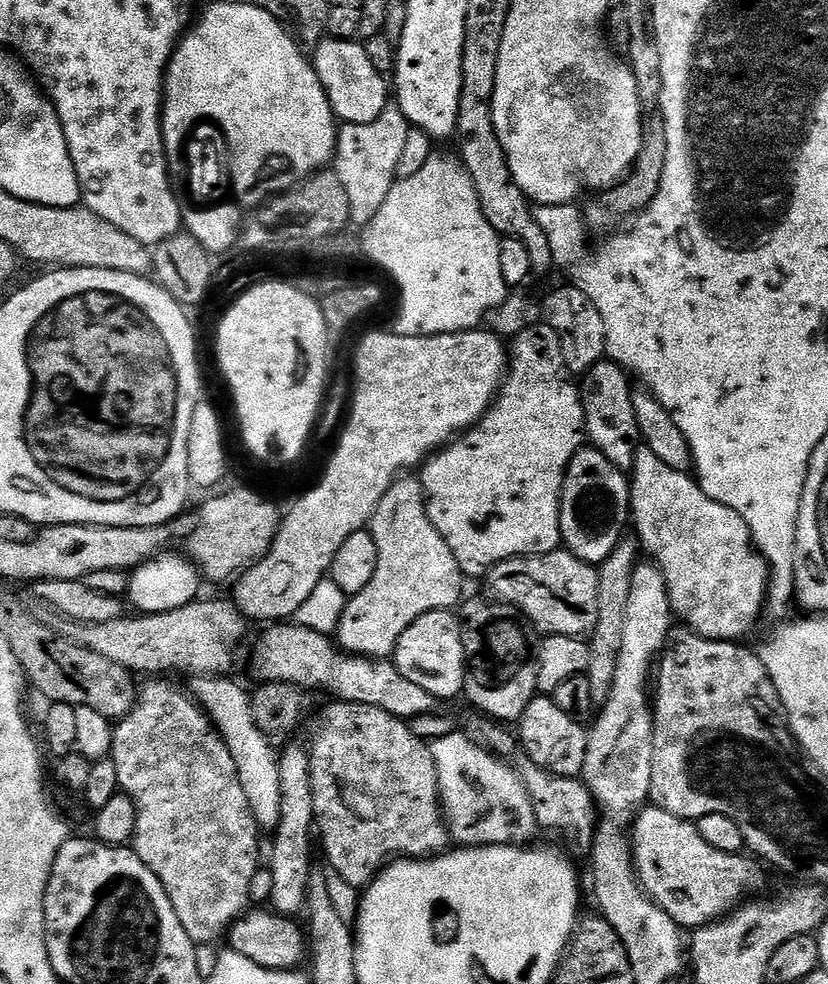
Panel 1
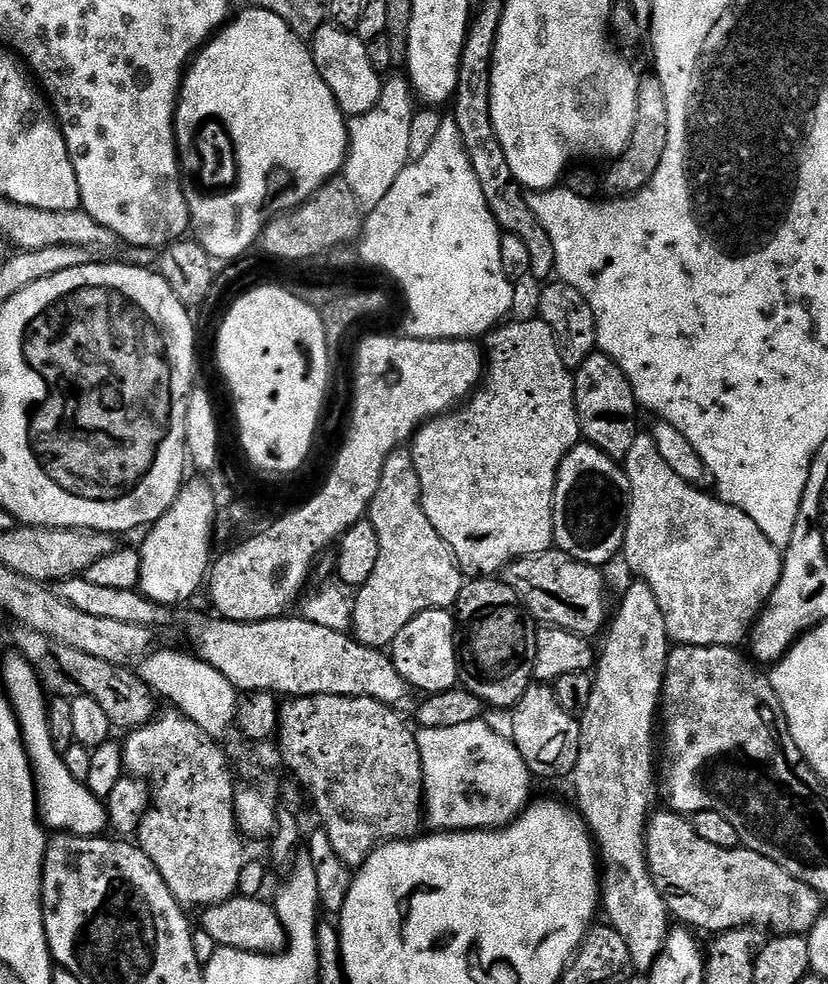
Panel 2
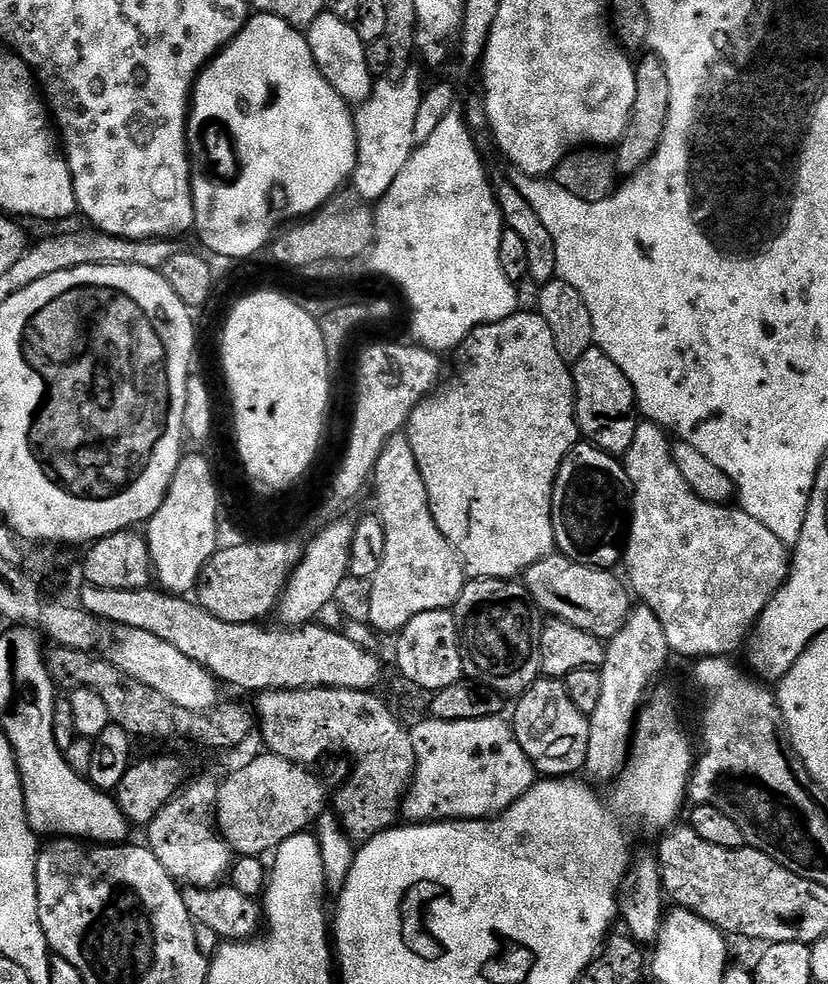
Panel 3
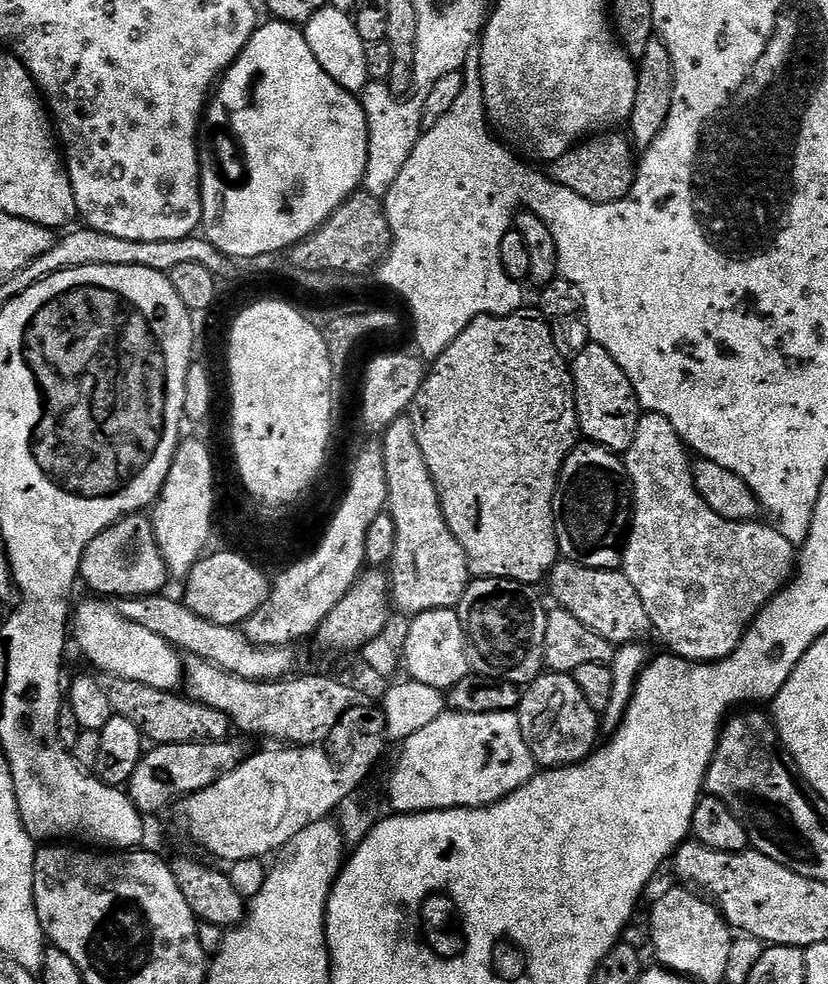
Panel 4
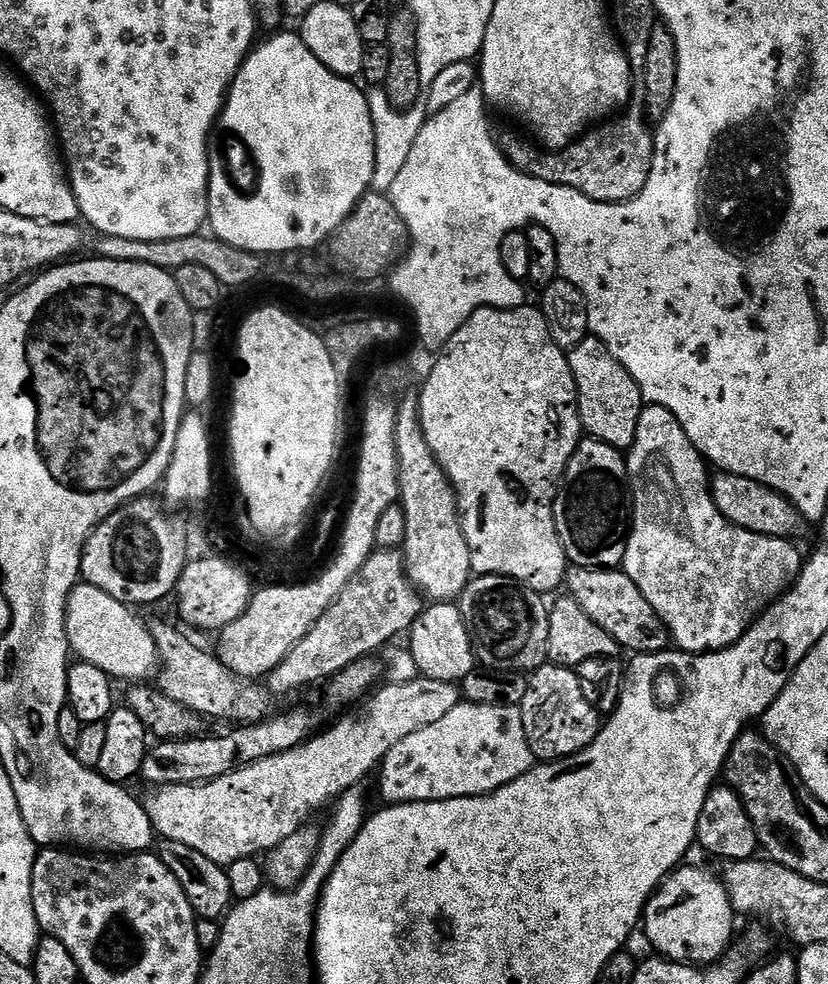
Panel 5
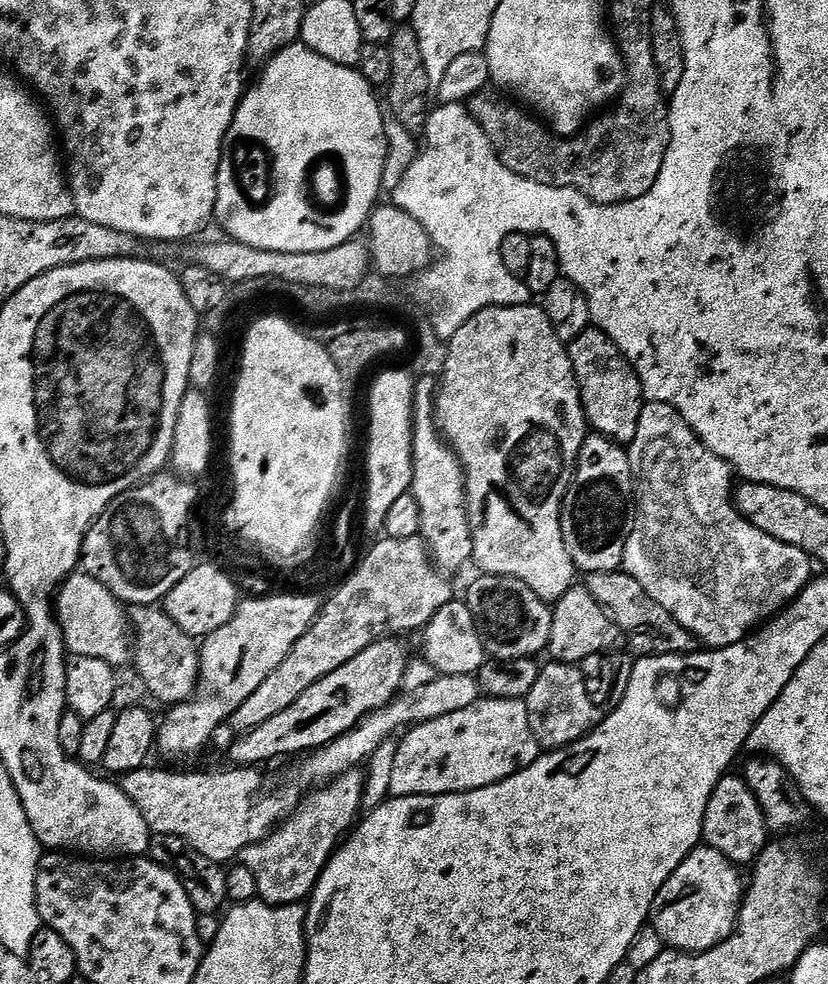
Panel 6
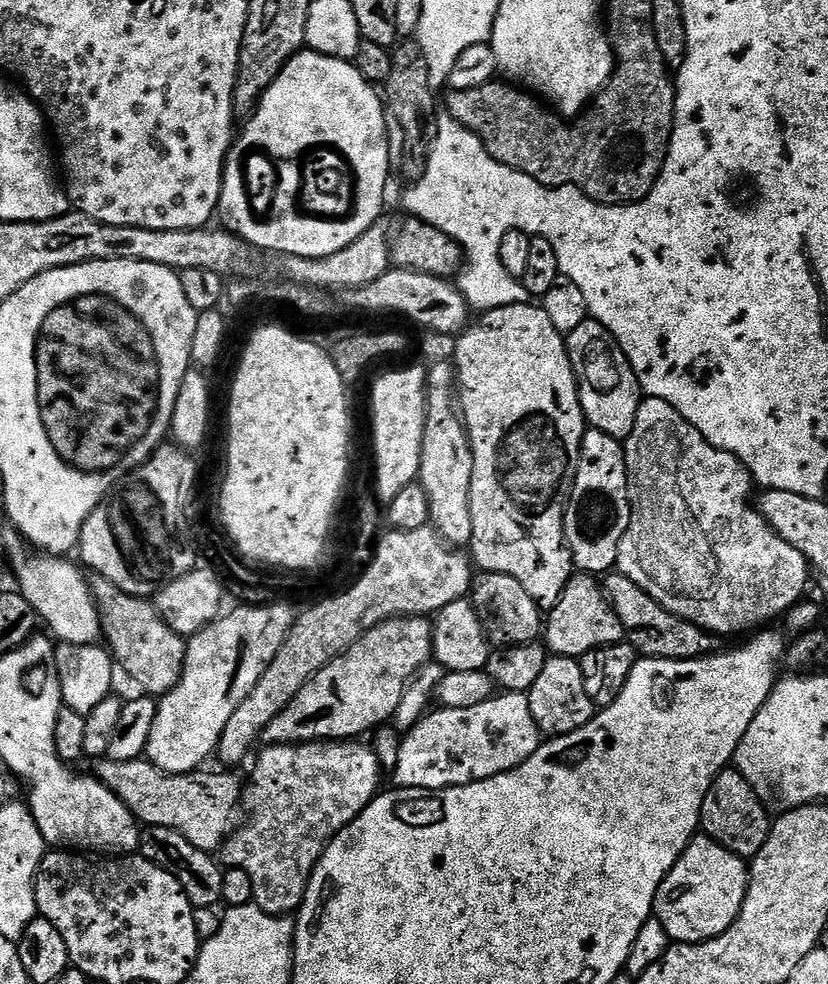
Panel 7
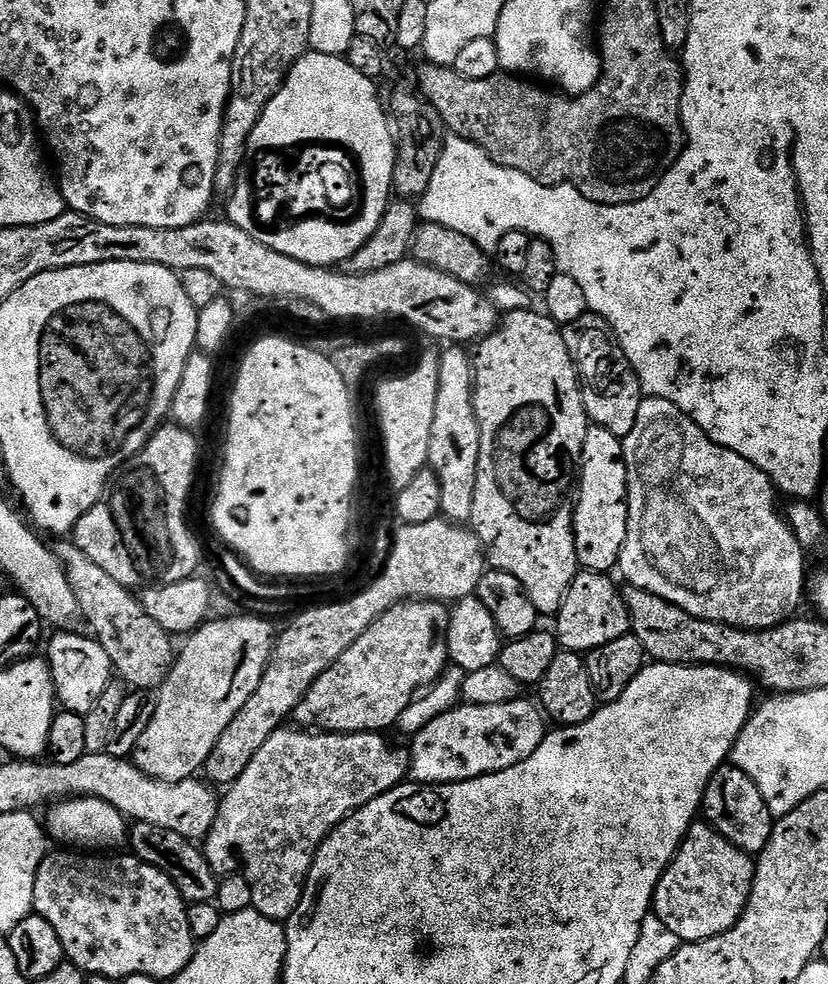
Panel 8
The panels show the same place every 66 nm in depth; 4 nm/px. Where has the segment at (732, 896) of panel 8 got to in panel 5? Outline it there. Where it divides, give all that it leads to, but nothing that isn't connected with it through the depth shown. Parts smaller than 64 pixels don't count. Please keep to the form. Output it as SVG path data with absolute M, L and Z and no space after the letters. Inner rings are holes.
M681 866L667 876L656 894L648 899L642 927L653 949L663 959L676 960L679 964L707 966L724 959L733 947L732 919L732 903L723 879L708 868Z

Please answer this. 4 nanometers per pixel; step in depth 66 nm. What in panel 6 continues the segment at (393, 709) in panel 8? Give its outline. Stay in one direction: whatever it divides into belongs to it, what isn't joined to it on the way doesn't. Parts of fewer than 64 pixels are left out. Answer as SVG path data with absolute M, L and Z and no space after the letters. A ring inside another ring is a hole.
M396 638L375 640L362 650L362 654L354 654L354 658L338 666L338 670L330 670L326 678L318 678L318 682L314 682L314 686L304 691L295 702L290 702L282 714L274 714L274 718L262 722L262 726L254 726L254 730L239 733L228 752L231 763L251 768L268 764L279 756L299 757L315 752L346 734L362 717L396 699L410 663L410 655L400 642Z

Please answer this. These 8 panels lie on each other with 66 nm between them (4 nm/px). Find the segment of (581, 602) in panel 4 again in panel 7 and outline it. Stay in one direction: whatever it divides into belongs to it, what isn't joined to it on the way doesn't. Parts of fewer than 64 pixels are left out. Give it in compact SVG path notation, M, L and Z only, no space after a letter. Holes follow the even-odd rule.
M608 574L603 577L602 587L622 622L627 643L631 644L641 657L654 660L699 660L701 656L711 656L717 651L718 640L713 633L666 611L657 600L650 598L650 594L646 594L646 590L630 582L630 578Z

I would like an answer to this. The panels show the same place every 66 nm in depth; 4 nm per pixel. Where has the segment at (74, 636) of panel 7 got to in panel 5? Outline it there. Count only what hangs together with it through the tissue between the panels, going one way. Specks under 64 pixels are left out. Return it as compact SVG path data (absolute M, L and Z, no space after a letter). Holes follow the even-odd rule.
M77 583L66 610L66 634L71 655L77 661L98 666L98 670L107 672L113 681L147 681L148 675L151 672L153 675L158 668L156 643L151 627L132 612L135 611L129 605L118 602L118 598L110 598L106 590L98 590L93 584Z

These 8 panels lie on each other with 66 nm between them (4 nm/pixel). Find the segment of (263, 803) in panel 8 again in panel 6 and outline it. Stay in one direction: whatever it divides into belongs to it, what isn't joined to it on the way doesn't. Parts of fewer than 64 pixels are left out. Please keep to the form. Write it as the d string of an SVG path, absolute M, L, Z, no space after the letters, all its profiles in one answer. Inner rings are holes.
M353 770L317 787L311 793L313 796L309 795L301 802L283 824L269 832L265 840L259 840L240 852L239 863L254 870L259 899L273 906L307 901L342 837L357 823L356 814L364 804L365 779L363 771Z

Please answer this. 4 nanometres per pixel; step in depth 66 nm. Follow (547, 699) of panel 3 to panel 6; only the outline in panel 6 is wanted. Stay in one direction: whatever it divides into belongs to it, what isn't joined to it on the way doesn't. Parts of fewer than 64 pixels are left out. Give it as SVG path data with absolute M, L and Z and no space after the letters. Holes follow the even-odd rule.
M545 663L526 703L530 714L530 730L534 730L534 738L544 750L565 748L578 742L602 719L600 709L594 706L594 702L590 702L590 694L586 694L584 676L575 664Z

